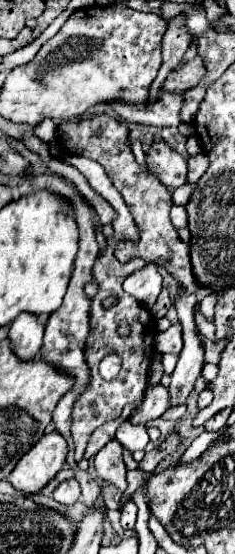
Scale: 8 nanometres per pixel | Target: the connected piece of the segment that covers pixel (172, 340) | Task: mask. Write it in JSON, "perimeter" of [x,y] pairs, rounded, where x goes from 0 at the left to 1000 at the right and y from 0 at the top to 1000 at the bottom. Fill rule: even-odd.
{"perimeter":[[[740,583],[715,597],[664,605],[664,634],[757,641],[774,630],[774,587]]]}

